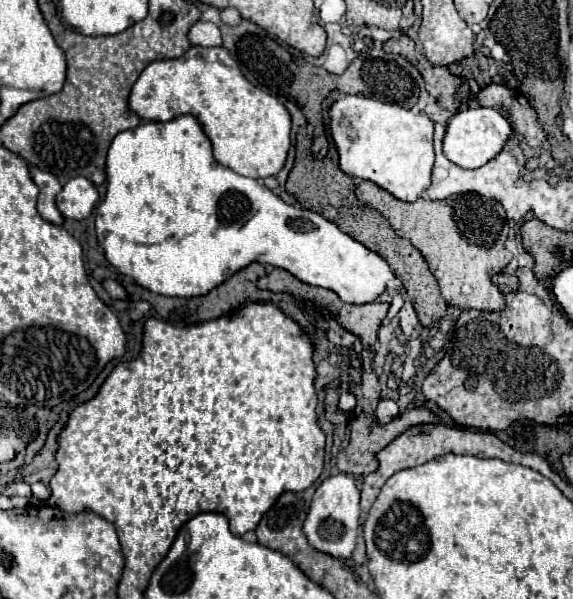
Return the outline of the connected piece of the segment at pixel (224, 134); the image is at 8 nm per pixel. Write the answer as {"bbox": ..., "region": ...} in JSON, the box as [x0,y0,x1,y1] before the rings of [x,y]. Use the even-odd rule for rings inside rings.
{"bbox":[128,46,290,179],"region":[[[191,46],[188,53],[178,59],[152,61],[136,79],[128,97],[128,107],[144,121],[170,121],[172,115],[194,115],[200,121],[206,137],[212,141],[216,161],[252,179],[276,175],[284,167],[290,149],[290,115],[286,107],[269,91],[246,81],[246,77],[240,73],[238,60],[222,46]]]}

